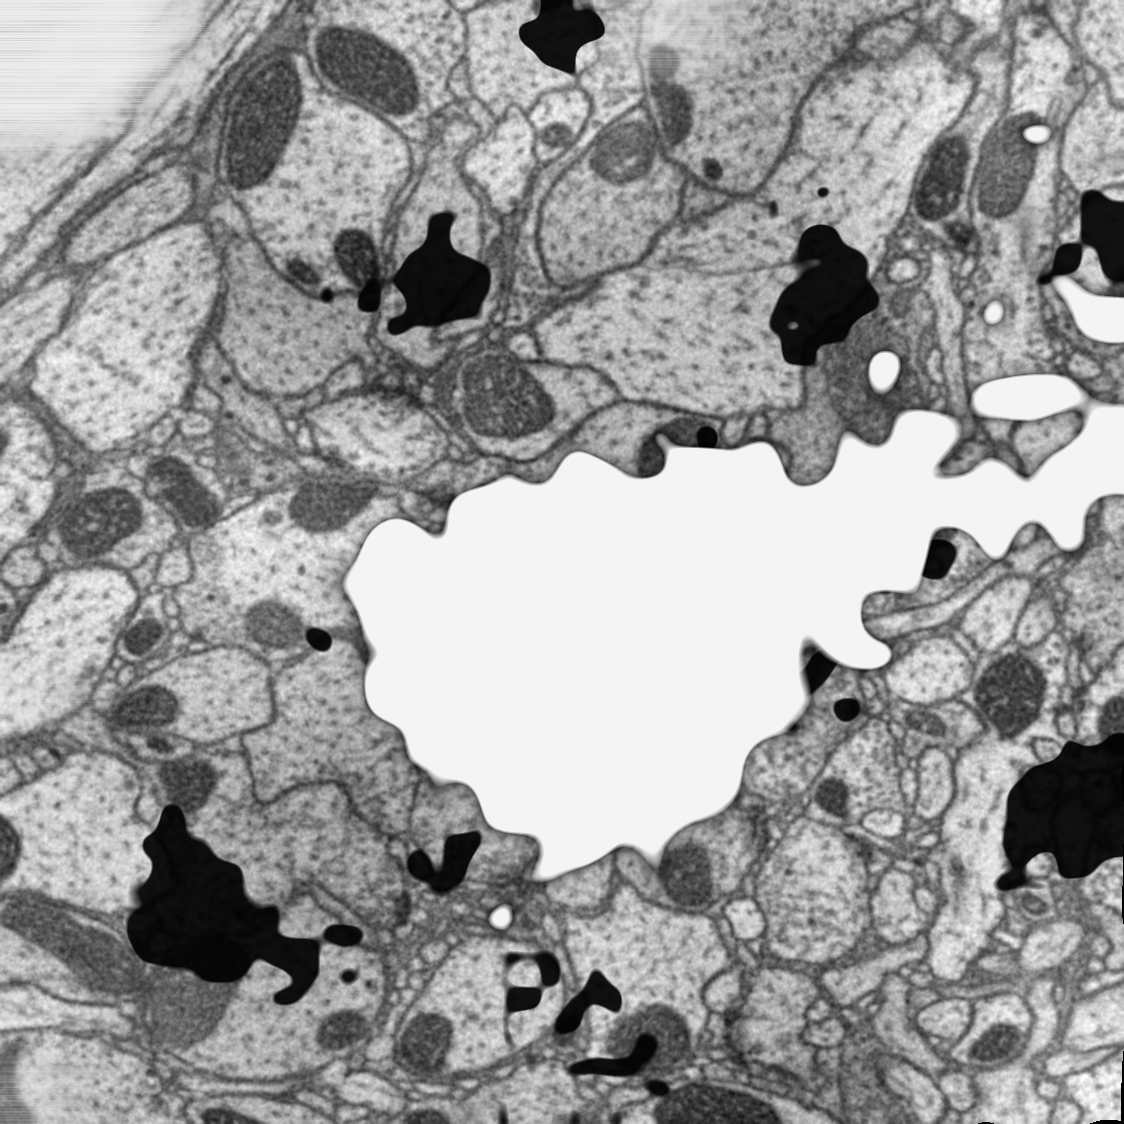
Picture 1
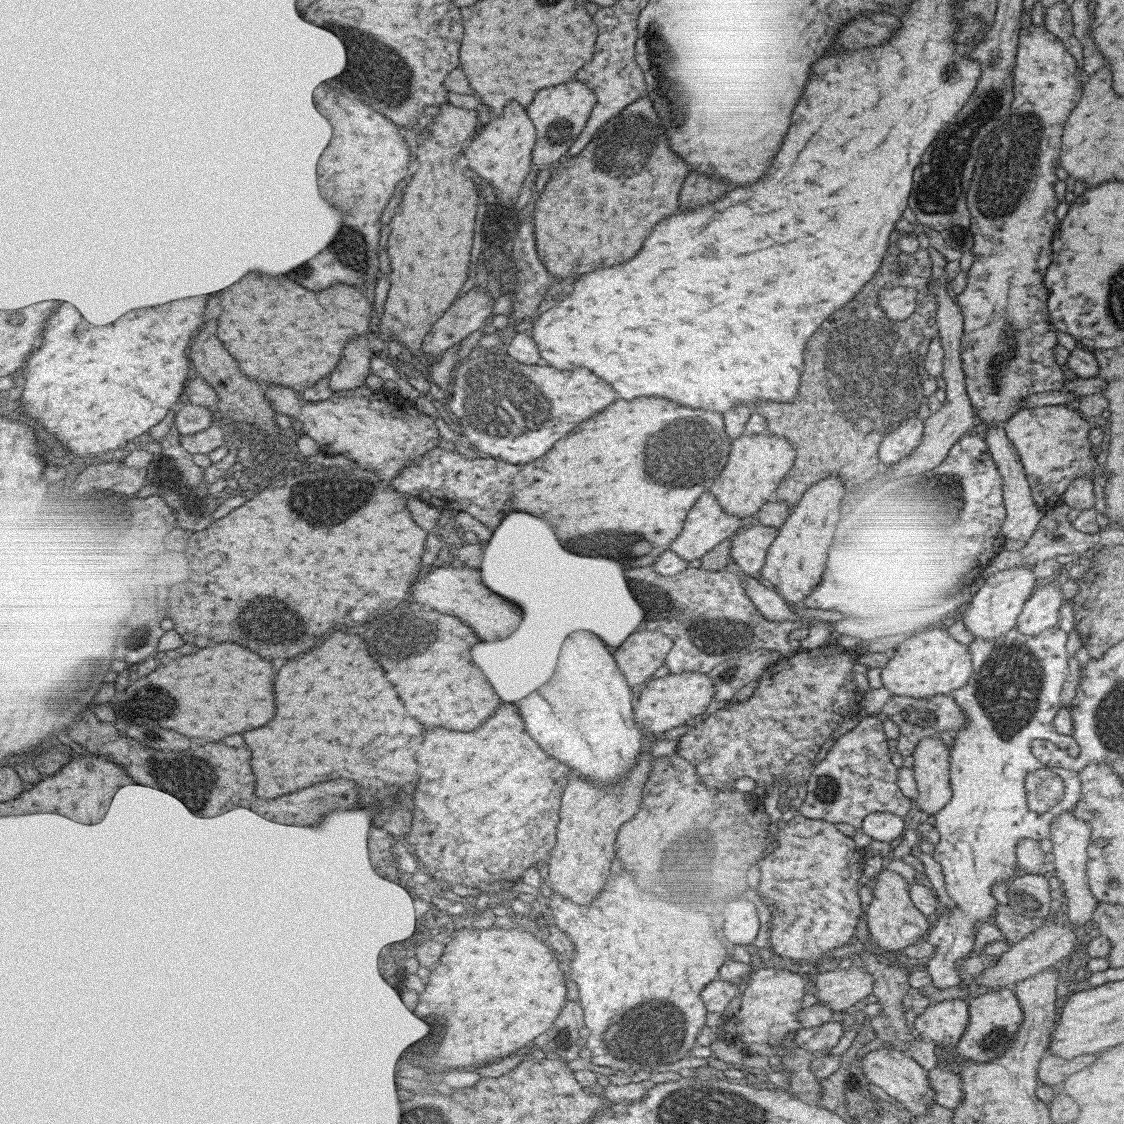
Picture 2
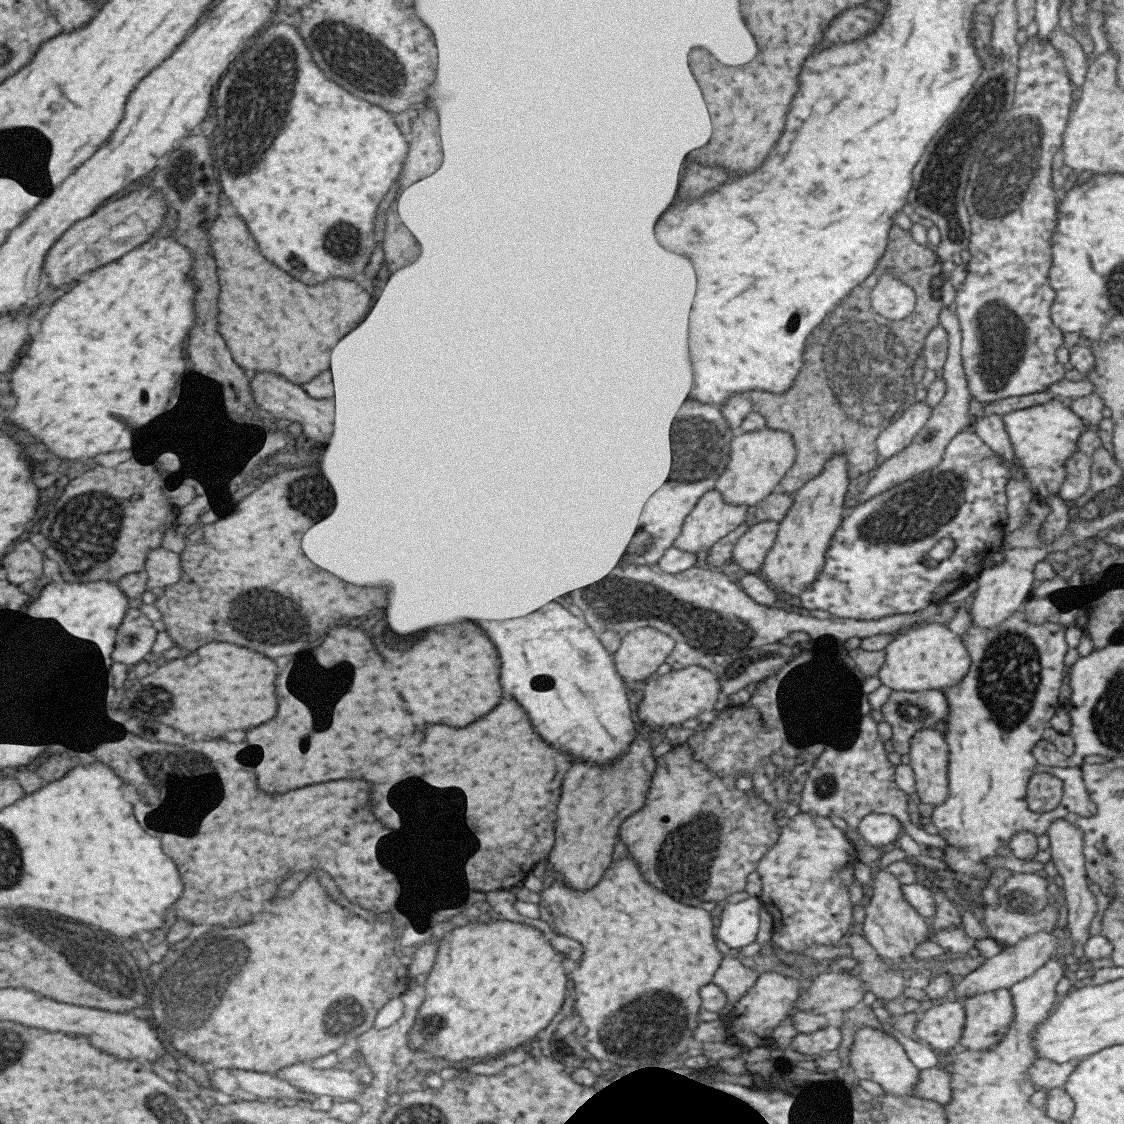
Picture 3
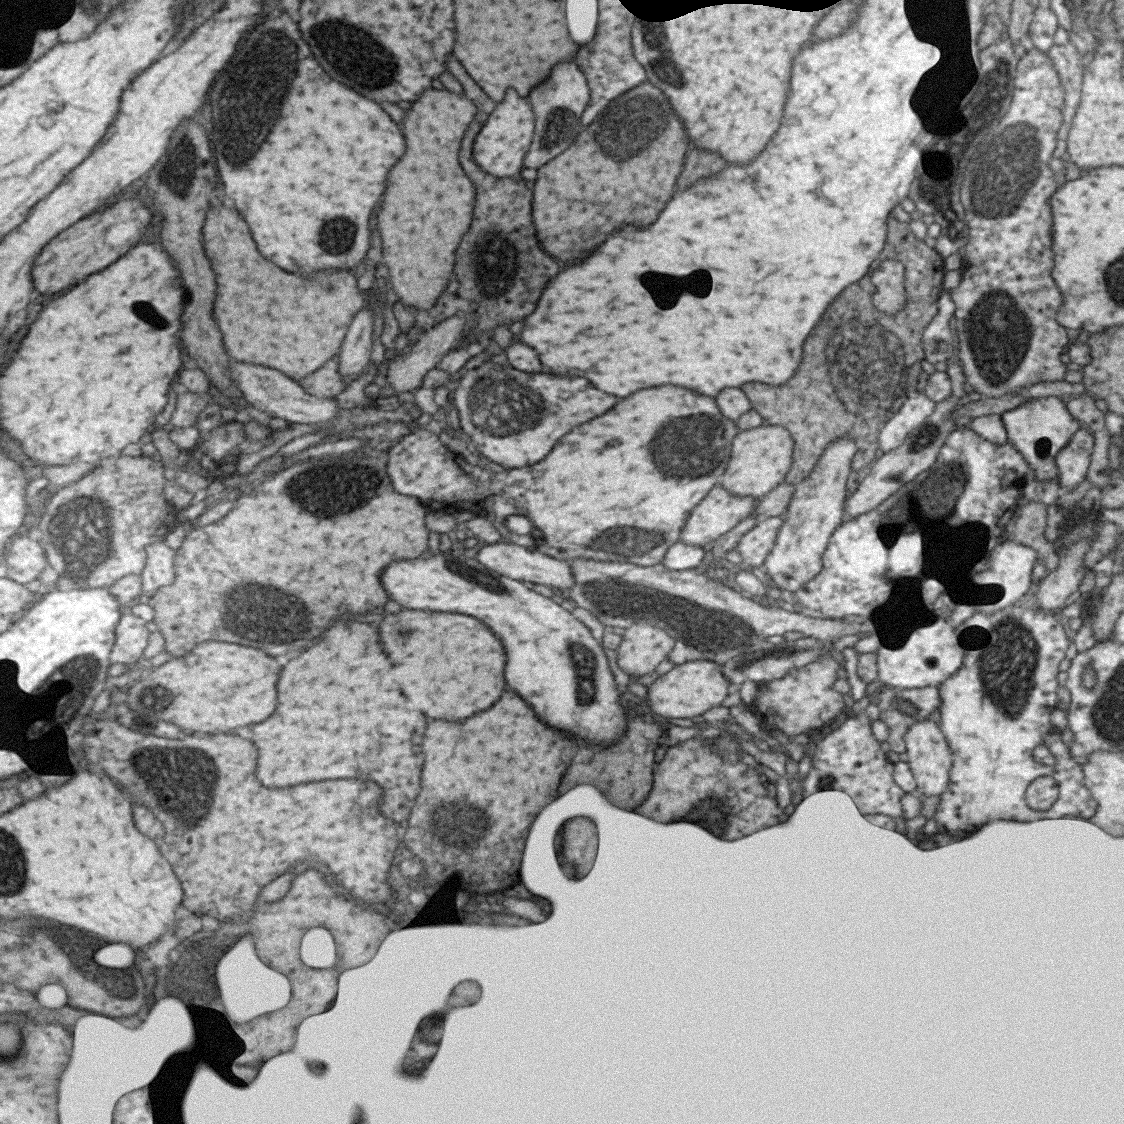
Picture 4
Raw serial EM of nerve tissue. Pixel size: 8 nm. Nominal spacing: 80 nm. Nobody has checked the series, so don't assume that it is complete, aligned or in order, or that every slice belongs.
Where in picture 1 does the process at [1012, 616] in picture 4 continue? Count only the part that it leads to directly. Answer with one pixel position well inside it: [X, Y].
[1015, 692]

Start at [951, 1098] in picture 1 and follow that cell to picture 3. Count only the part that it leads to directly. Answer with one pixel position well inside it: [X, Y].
[933, 1084]

